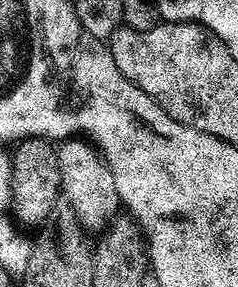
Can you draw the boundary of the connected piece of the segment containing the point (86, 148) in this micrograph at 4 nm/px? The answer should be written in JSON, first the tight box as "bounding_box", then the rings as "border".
{"bounding_box":[58,136,120,231],"border":[[[74,136],[61,143],[58,163],[62,181],[60,194],[65,205],[74,209],[74,215],[78,217],[83,227],[91,231],[92,229],[105,231],[114,219],[119,217],[120,203],[116,192],[116,180],[112,180],[112,172],[106,166],[102,155],[89,141]]]}

